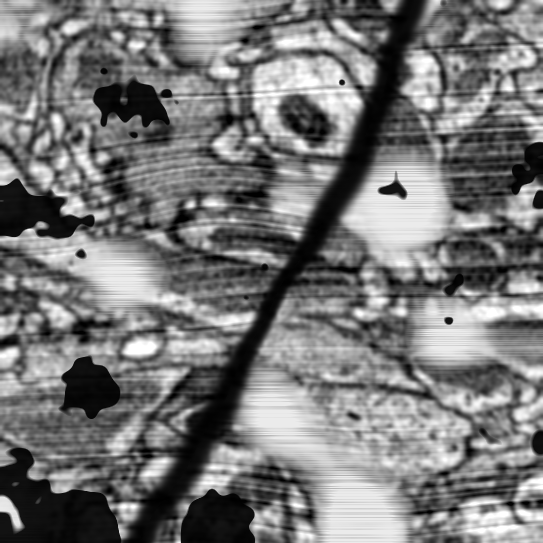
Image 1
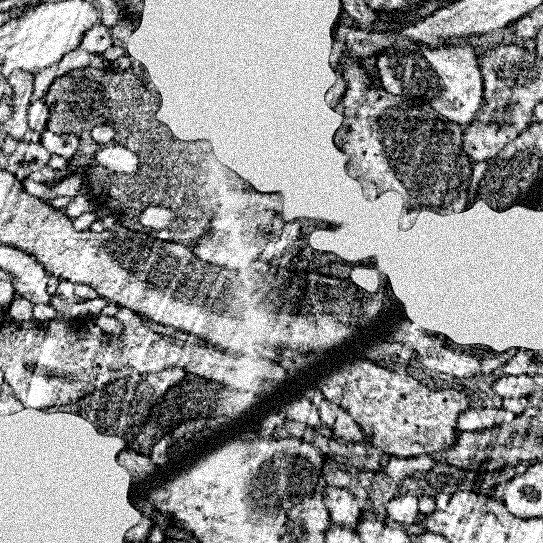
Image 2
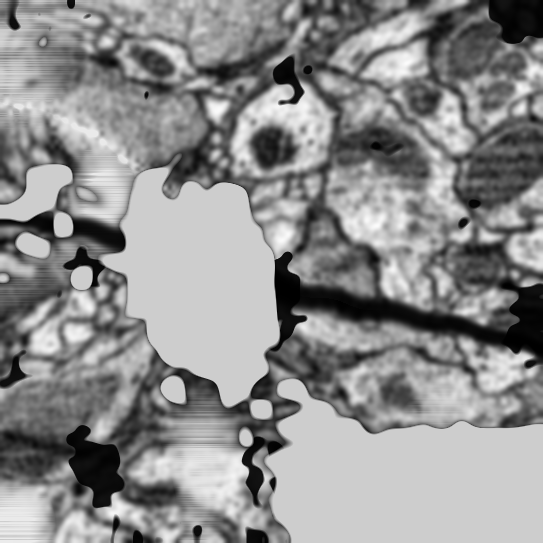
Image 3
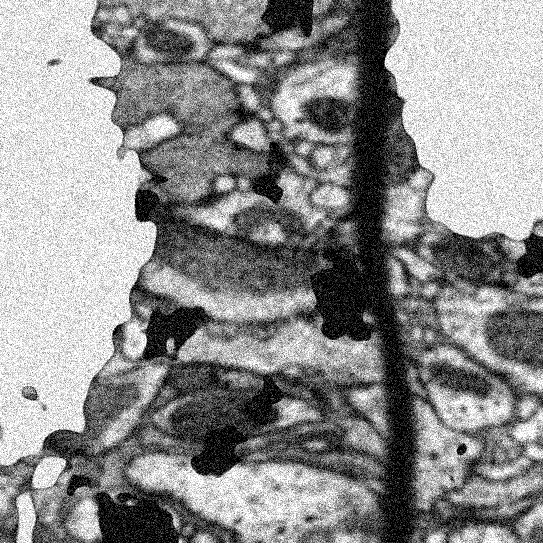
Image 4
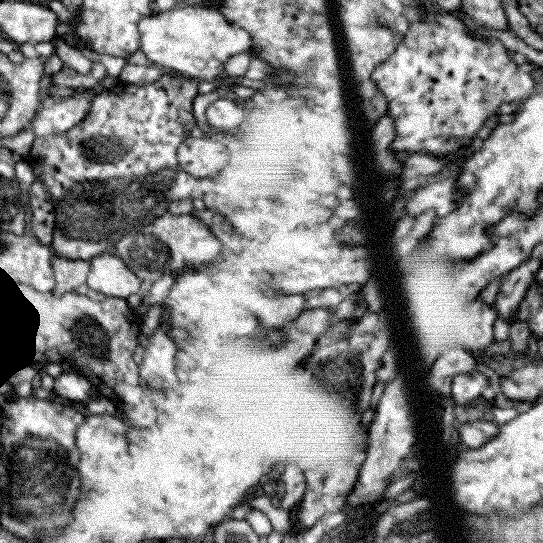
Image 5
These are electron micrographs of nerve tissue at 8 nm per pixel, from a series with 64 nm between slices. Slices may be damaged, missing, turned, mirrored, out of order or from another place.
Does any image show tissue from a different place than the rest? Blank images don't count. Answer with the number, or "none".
5

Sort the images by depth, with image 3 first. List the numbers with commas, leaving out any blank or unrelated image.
3, 4, 1, 2

